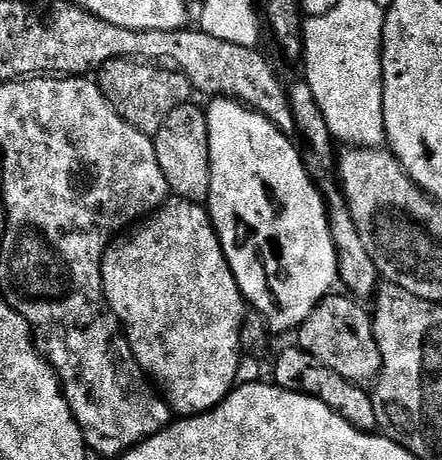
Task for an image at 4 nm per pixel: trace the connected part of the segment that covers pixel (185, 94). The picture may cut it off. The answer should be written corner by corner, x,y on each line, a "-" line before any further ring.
137,60
105,62
97,70
97,83
107,101
115,107
116,114
125,118
129,126
152,138
161,130
165,118
169,118
169,114
173,114
177,106
188,103
193,96
190,80
180,72

